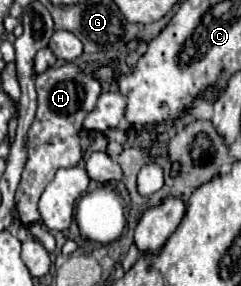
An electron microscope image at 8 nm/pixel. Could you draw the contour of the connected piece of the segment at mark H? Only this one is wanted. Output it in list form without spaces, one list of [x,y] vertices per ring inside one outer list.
[[[64,64],[60,68],[48,68],[42,74],[38,74],[36,92],[38,92],[36,120],[32,122],[26,134],[28,160],[24,164],[22,180],[16,190],[16,210],[24,226],[40,222],[38,200],[40,194],[44,192],[44,186],[54,178],[54,172],[60,168],[76,166],[82,160],[82,146],[78,132],[82,130],[82,122],[88,116],[88,112],[92,112],[102,88],[92,74],[86,74],[84,70],[72,64]]]

